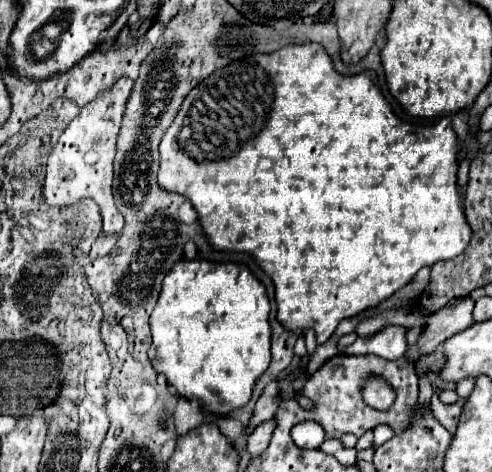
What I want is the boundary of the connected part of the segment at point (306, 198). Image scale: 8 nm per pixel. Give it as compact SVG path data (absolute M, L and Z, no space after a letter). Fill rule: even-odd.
M294 44L270 54L254 54L230 62L226 68L210 74L206 80L202 80L202 84L194 86L194 90L190 90L182 102L174 122L162 136L156 182L162 190L182 194L190 200L212 250L246 252L272 278L278 304L276 318L286 330L304 332L312 328L316 332L318 344L324 344L334 334L340 320L378 306L382 300L404 288L420 268L432 266L438 260L450 260L464 252L472 234L462 210L460 186L456 184L456 154L458 138L448 116L440 116L428 122L404 122L392 112L390 104L382 96L374 72L366 70L350 78L340 76L332 68L332 60L320 44Z

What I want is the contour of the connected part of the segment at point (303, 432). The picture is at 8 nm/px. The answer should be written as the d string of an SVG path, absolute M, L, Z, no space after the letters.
M300 422L292 428L292 440L302 450L318 450L324 442L324 432L318 422Z

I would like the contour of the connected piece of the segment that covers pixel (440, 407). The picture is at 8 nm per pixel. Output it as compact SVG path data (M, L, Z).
M438 396L432 398L432 412L434 412L434 418L450 432L454 434L456 432L456 426L458 426L458 420L460 420L460 412L462 412L462 406L464 406L464 400L458 400L456 404L442 404L438 400Z

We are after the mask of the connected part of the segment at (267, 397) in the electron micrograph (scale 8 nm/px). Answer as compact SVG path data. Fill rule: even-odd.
M270 382L266 388L264 388L264 394L258 398L256 402L256 408L254 408L254 414L250 418L250 424L244 428L244 434L252 434L256 426L260 426L262 422L270 420L276 410L278 410L278 404L280 404L280 396L278 396L278 382Z

